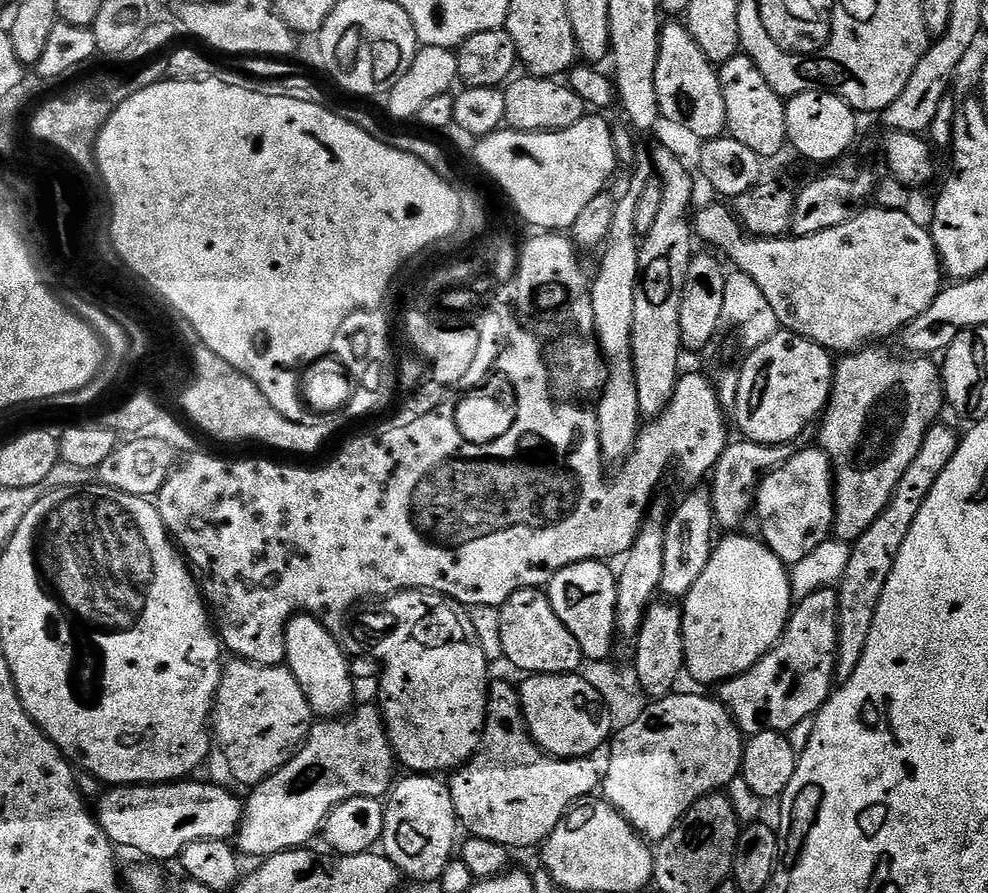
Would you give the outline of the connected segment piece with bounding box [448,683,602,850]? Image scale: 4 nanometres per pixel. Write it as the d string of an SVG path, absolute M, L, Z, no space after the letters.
M493 683L488 689L488 709L484 719L484 739L480 751L464 765L451 773L448 789L454 802L459 827L468 834L498 842L509 850L532 848L544 843L545 838L562 822L562 818L572 809L572 805L581 803L601 787L602 772L592 765L588 758L579 760L561 760L547 755L532 740L528 733L528 723L520 711L520 698L515 687L508 684Z

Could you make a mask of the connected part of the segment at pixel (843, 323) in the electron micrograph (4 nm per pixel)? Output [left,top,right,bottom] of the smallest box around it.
[694,204,942,354]

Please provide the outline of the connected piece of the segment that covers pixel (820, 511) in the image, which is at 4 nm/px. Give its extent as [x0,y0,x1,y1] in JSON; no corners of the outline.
[754,446,836,566]

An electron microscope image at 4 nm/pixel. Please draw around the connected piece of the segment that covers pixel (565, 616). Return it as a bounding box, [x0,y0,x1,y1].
[546,560,618,661]

